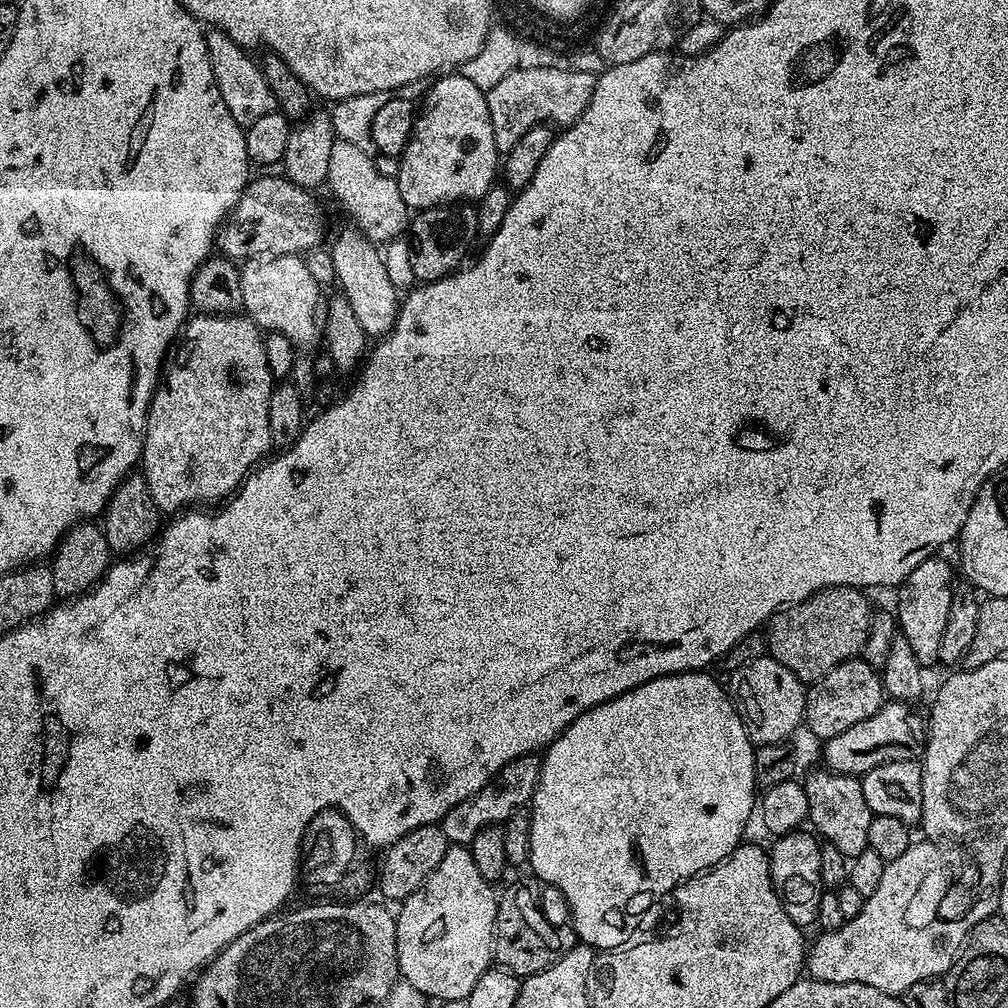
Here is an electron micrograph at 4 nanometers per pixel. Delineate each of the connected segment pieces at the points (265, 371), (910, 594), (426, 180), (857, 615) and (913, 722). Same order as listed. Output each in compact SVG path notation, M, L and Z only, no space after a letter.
M196 314L185 323L152 395L144 427L142 475L161 513L180 514L197 506L211 505L208 504L211 500L231 497L248 473L269 455L272 439L268 399L273 387L264 336L247 315Z
M940 554L929 555L899 585L900 601L894 607L894 616L898 621L899 631L910 642L910 650L918 658L922 666L936 664L940 659L942 646L942 630L946 630L946 618L950 618L950 602L954 591L952 584L952 568Z
M463 74L443 76L429 90L428 97L427 92L423 97L424 105L419 105L412 137L404 147L404 155L399 157L400 172L395 182L410 210L434 208L438 204L479 202L498 180L498 153L485 89L474 86L474 82L470 82L470 78Z
M824 588L800 604L781 607L766 625L767 651L799 680L820 680L843 660L863 653L874 615L864 596L858 588Z
M885 702L874 715L866 718L866 722L858 722L858 726L850 726L850 730L842 730L842 734L823 741L827 771L860 778L865 772L874 770L876 765L887 764L889 760L910 760L919 757L926 743L926 724L908 708L911 707L904 702Z

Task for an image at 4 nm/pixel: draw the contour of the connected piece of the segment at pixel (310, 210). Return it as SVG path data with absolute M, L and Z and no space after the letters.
M283 175L260 176L249 179L244 187L242 198L228 214L227 220L216 233L215 247L219 255L230 260L243 262L249 256L300 256L317 251L324 240L324 212L312 201L313 193L298 187Z

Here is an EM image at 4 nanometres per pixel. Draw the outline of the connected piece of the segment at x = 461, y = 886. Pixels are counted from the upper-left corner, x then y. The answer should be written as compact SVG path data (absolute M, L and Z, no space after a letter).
M450 846L445 852L445 856L438 866L435 866L428 877L423 882L423 887L418 888L416 892L412 892L405 897L399 905L396 917L396 945L398 946L398 966L400 967L400 976L410 982L410 986L414 986L414 990L418 990L423 996L431 998L433 1001L445 1002L450 1000L467 1001L470 990L474 990L474 982L478 982L478 978L482 978L482 974L486 969L493 967L494 953L492 950L492 940L496 937L496 905L498 903L497 893L492 893L493 885L486 878L482 878L482 874L478 874L478 866L474 866L474 858L471 851L464 846Z

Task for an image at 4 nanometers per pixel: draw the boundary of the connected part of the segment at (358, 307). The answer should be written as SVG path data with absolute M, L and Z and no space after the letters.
M347 227L333 238L330 245L338 288L346 298L346 302L350 302L354 310L354 318L358 318L367 336L383 338L392 331L396 314L400 310L401 301L398 299L398 290L386 274L381 249L365 238L359 228Z

